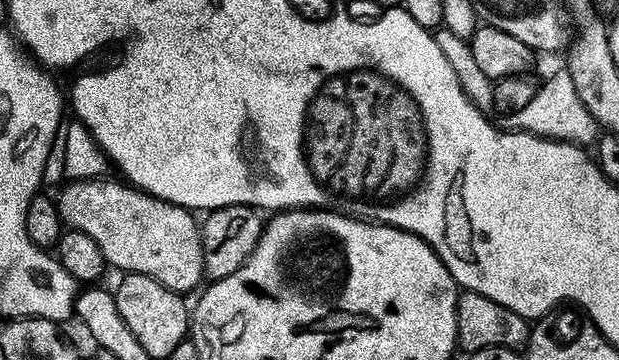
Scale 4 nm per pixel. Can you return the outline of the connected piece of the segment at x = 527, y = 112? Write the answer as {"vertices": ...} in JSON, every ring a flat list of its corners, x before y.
{"vertices":[[559,68,546,83,539,85,534,91,532,100,524,104,524,108,515,114,507,114,504,126,510,132,535,134,537,138,554,138,558,142,570,142,574,146,589,147,599,137,598,121,584,108,584,100,580,100,576,92,576,84,572,82,569,70]]}

